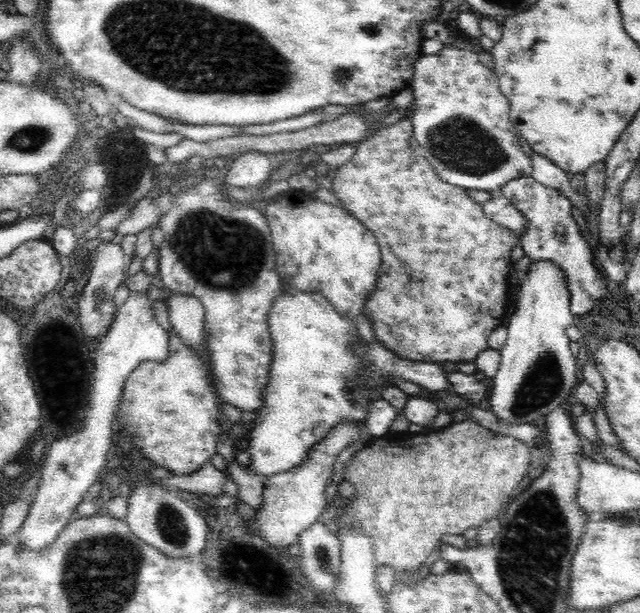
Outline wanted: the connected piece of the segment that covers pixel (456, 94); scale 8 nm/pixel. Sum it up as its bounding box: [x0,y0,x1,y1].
[409,46,532,193]

